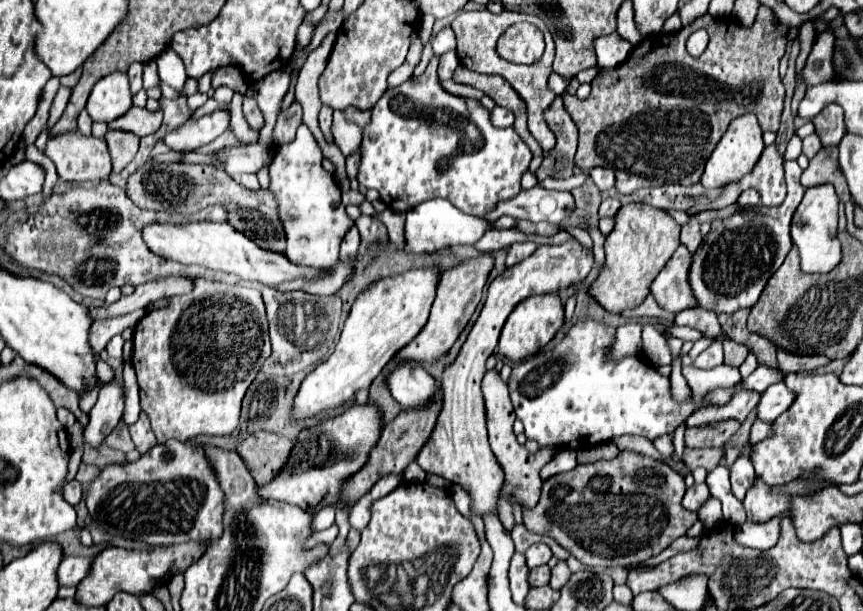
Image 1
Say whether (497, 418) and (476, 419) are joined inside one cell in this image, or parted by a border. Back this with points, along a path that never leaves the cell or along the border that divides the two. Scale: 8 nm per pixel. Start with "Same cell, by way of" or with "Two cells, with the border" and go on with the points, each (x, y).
Two cells, with the border (487, 370), (481, 388), (486, 406), (489, 446), (492, 448), (493, 454), (496, 456), (497, 462), (500, 463), (501, 470), (504, 473)

